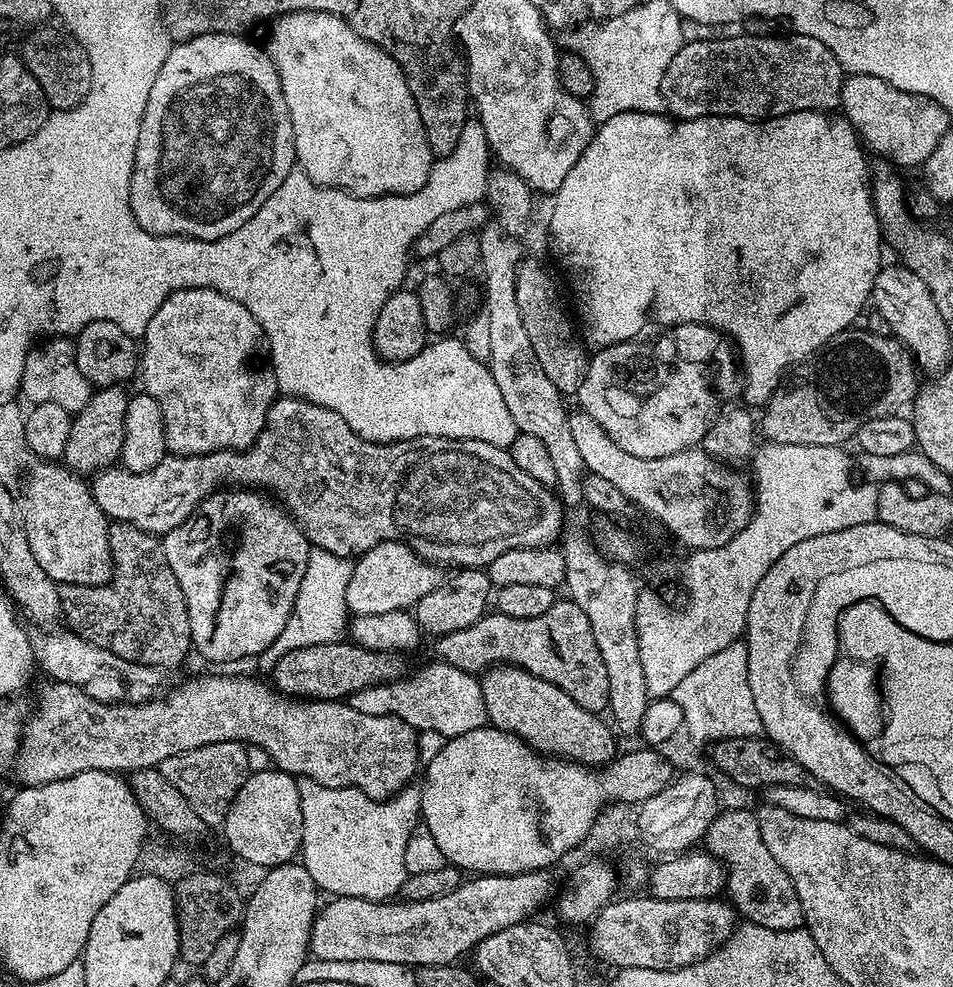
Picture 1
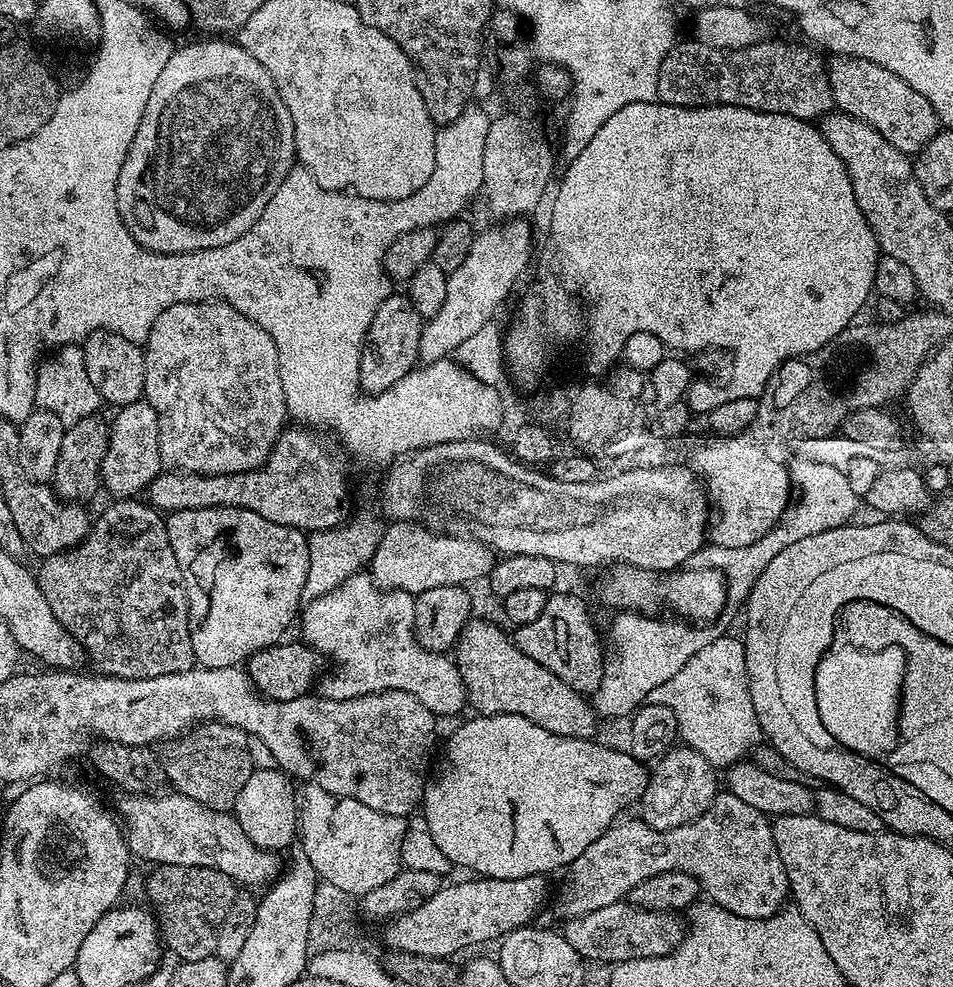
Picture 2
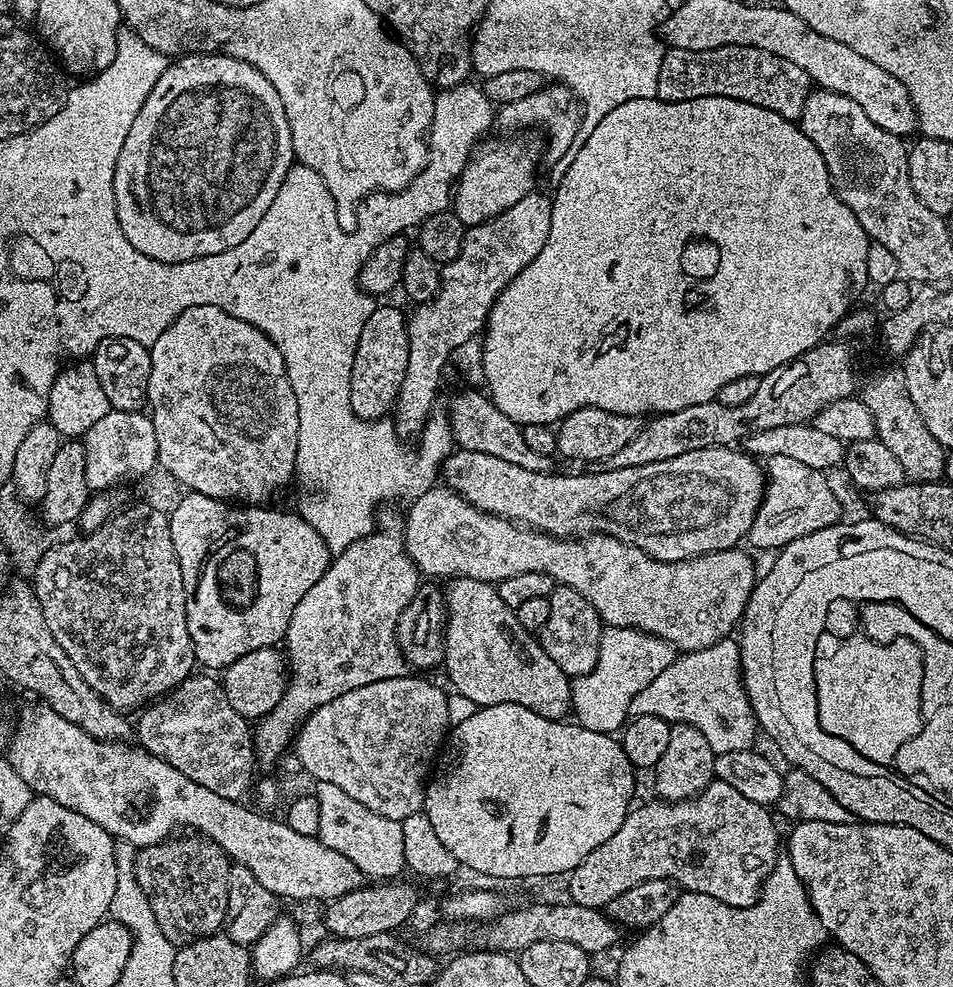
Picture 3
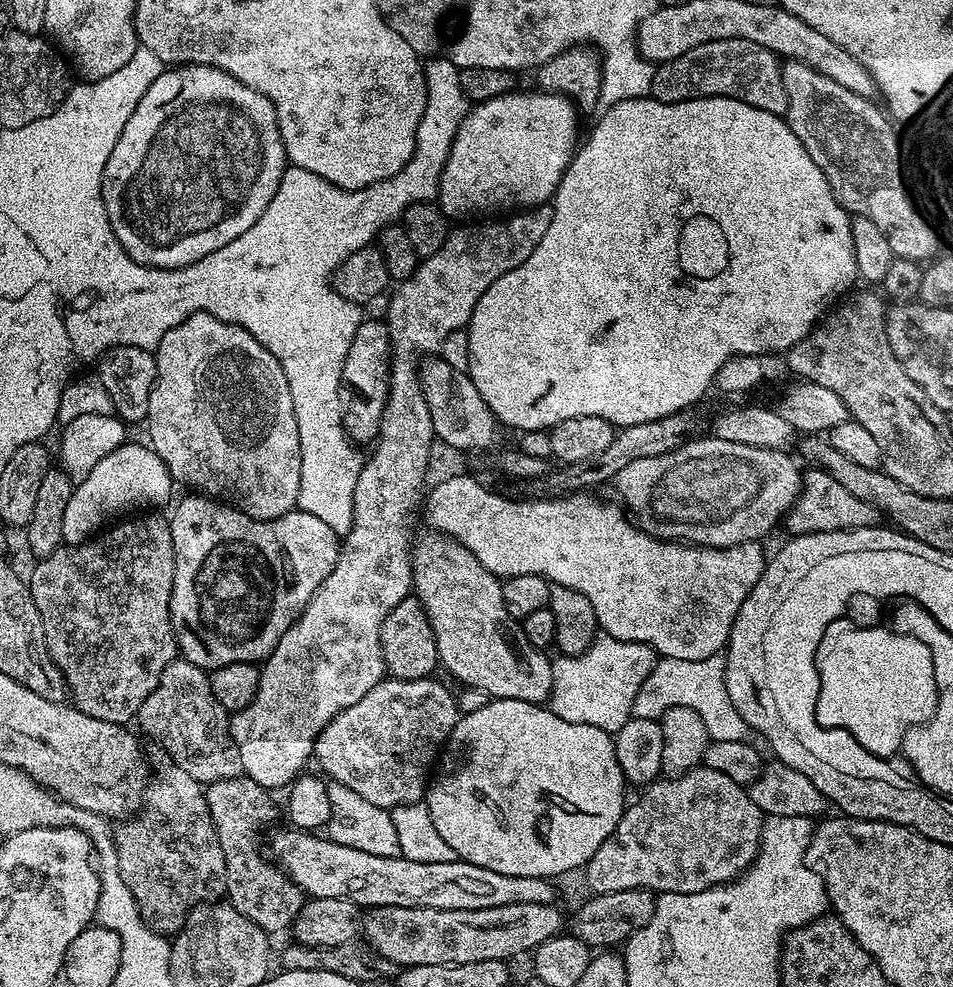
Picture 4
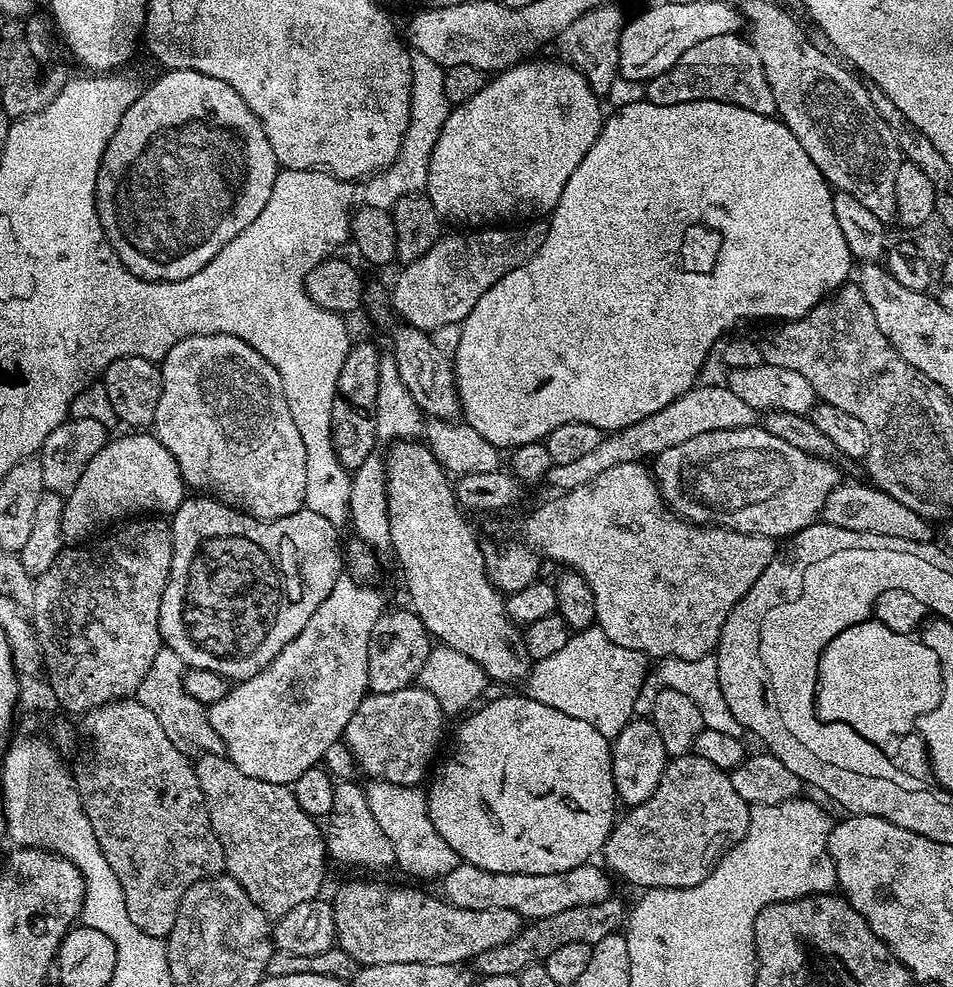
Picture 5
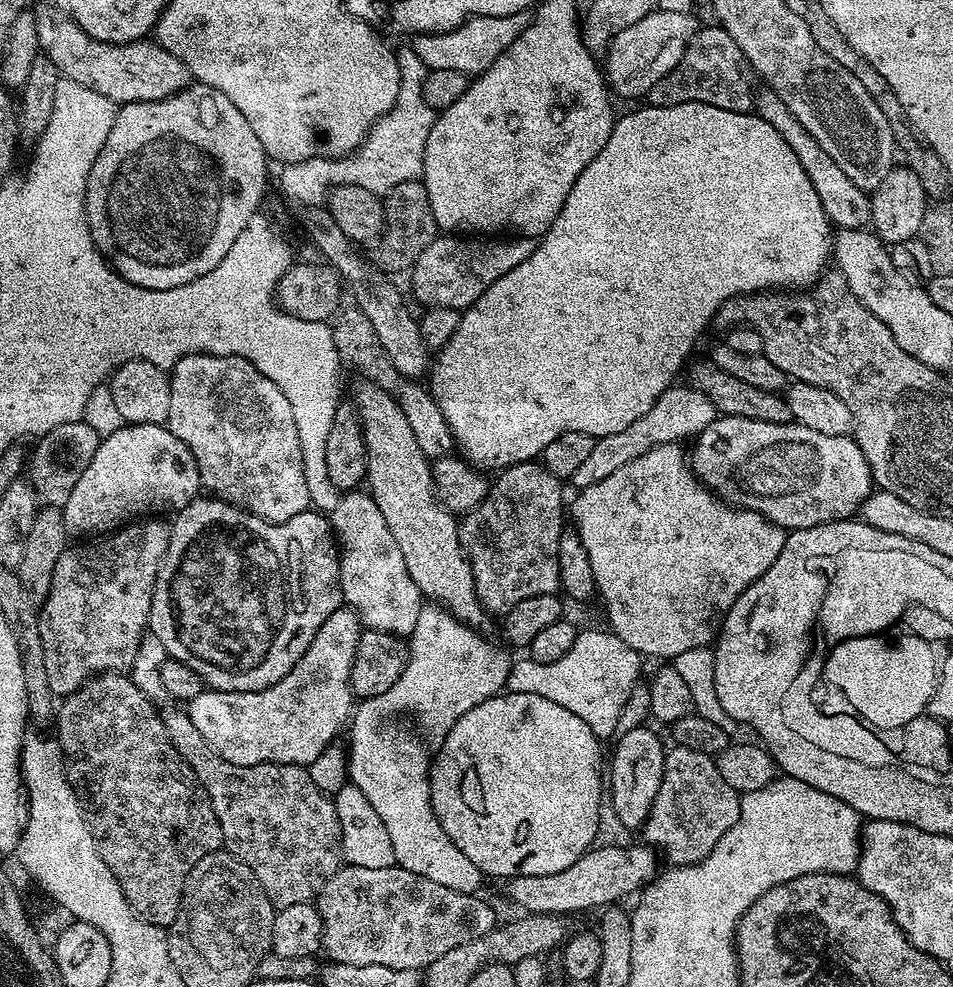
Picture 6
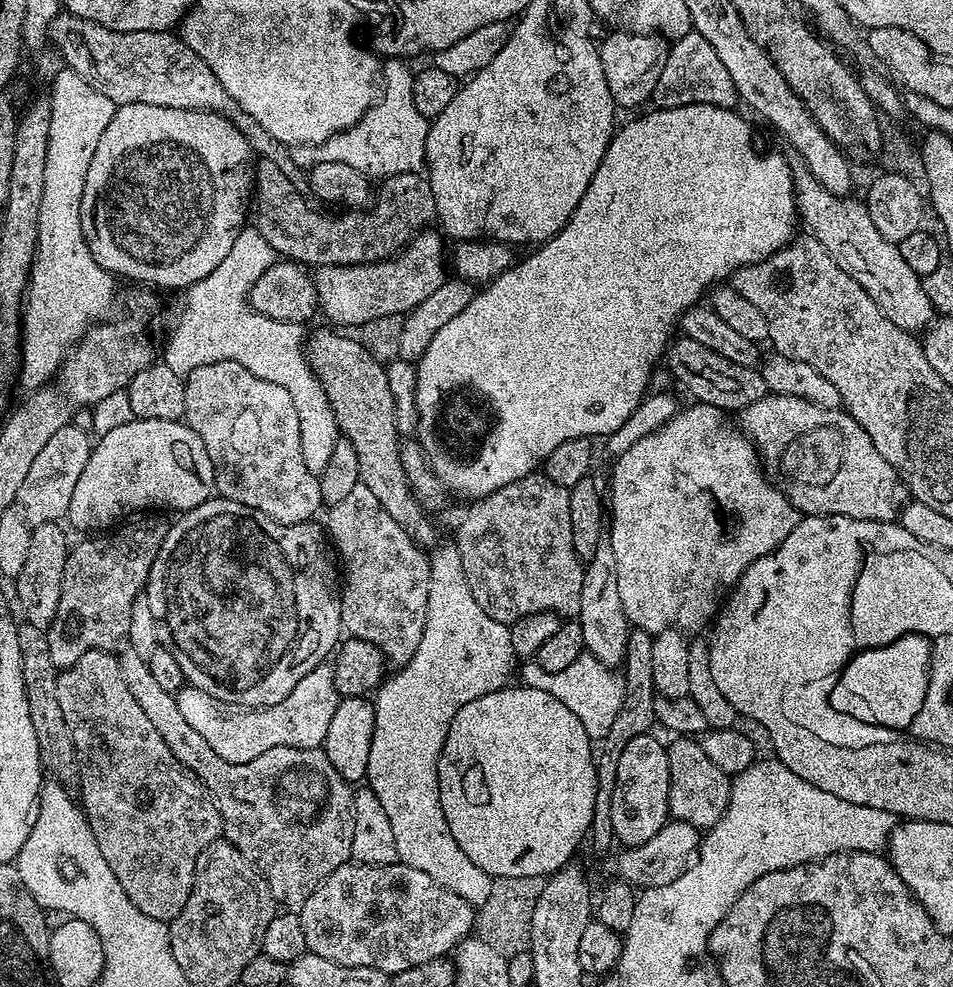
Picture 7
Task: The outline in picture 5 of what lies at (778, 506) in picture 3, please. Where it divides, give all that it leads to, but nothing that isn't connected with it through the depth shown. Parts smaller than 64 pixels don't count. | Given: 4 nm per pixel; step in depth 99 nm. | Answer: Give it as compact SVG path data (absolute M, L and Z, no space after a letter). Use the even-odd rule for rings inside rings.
M841 482L836 489L826 498L826 506L822 513L823 523L833 524L846 530L855 532L873 532L890 538L902 538L906 542L927 544L933 539L929 521L918 515L910 506L902 506L898 498L890 498L890 494L871 483L847 484Z

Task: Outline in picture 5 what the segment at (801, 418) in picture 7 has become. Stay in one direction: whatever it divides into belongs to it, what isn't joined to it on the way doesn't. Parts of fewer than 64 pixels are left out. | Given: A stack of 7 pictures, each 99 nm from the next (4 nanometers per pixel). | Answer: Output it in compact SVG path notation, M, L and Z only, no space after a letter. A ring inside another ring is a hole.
M753 426L714 430L710 434L698 434L698 438L682 442L682 446L670 446L670 450L655 457L654 475L664 503L681 520L693 524L711 522L721 528L732 528L736 532L755 536L787 538L821 519L826 498L830 498L842 480L834 465L832 460L809 456L797 447L790 446L790 442L782 442L782 438L770 434L763 426Z

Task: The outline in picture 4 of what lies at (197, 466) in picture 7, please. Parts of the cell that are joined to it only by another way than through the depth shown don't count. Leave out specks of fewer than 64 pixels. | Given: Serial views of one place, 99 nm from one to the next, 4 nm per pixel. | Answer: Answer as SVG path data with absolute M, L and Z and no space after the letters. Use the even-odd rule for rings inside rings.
M125 442L118 450L106 454L106 458L102 458L102 462L98 462L98 466L94 466L94 470L90 470L90 474L86 474L86 478L73 487L66 514L62 517L65 545L87 544L94 534L115 521L119 512L132 514L137 510L156 510L159 504L171 498L174 481L170 470L166 468L166 462L162 462L162 458L158 458L156 451L147 443L132 443Z

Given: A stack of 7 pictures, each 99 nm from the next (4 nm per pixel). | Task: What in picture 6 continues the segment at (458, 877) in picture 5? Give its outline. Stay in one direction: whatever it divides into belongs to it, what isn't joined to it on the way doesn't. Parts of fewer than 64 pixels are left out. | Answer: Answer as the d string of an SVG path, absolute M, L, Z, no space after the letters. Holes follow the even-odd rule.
M637 842L629 848L600 848L593 846L584 853L574 866L558 870L558 874L538 874L537 876L514 876L507 881L508 896L525 913L588 912L591 908L603 910L615 905L619 896L639 893L652 883L658 875L656 860L658 856L653 849Z

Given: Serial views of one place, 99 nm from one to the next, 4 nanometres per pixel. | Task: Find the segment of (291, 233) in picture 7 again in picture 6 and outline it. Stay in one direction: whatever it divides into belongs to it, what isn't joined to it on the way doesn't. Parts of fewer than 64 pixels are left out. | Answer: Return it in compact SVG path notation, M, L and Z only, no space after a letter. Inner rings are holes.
M423 179L411 180L394 186L383 197L383 201L384 235L371 249L370 260L384 273L407 273L418 262L418 254L422 254L422 250L426 250L426 246L430 246L438 235L434 210L430 210L430 194L426 194Z

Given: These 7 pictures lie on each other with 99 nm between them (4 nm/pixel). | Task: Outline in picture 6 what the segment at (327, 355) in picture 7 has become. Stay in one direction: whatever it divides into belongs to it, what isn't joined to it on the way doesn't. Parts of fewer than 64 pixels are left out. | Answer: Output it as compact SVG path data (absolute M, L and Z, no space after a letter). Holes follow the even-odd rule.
M360 383L362 384L356 388L354 407L360 416L366 438L368 455L366 488L374 498L378 510L382 510L382 518L386 518L386 526L390 526L390 534L394 534L394 542L398 542L398 550L402 550L402 558L406 558L406 570L410 570L410 576L414 578L421 597L428 599L429 596L432 599L429 601L436 601L439 607L448 609L457 619L480 626L486 618L486 611L476 597L471 562L459 542L457 517L449 512L436 496L432 477L433 461L422 450L422 446L418 446L418 438L414 438L414 430L410 430L410 422L406 422L406 414L402 410L399 399L386 390L380 389L376 384Z

